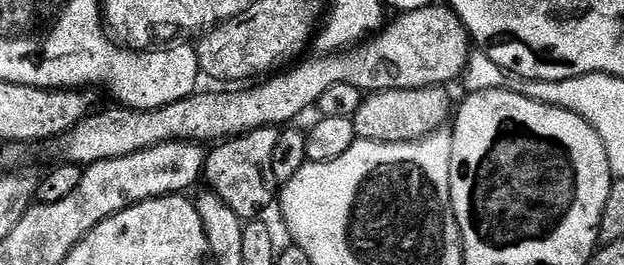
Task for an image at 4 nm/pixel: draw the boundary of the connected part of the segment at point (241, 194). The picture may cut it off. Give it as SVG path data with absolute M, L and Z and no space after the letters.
M264 126L262 130L250 130L248 134L214 145L208 151L203 171L204 185L209 185L206 187L242 220L256 219L272 202L274 205L279 190L273 171L277 135L274 127Z

